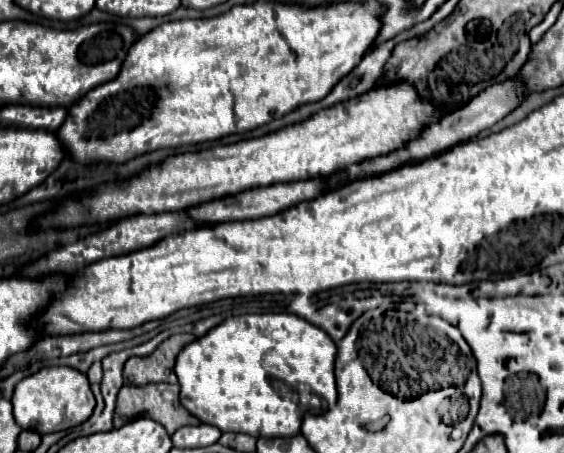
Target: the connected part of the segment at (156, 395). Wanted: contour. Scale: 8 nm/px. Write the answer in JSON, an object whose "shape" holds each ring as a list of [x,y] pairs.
{"shape":[[[149,383],[149,385],[143,385],[143,387],[125,385],[119,391],[119,395],[117,395],[117,407],[115,407],[115,415],[113,415],[115,427],[121,427],[121,425],[125,425],[125,423],[129,423],[129,421],[133,421],[137,417],[149,417],[149,419],[161,423],[167,429],[167,433],[173,435],[183,425],[197,425],[197,423],[201,423],[195,417],[181,417],[181,413],[179,413],[179,401],[177,401],[177,395],[175,395],[177,389],[171,387],[171,391],[173,391],[173,397],[171,397],[171,393],[169,395],[163,393],[167,387],[169,385],[157,385],[157,383]]]}

